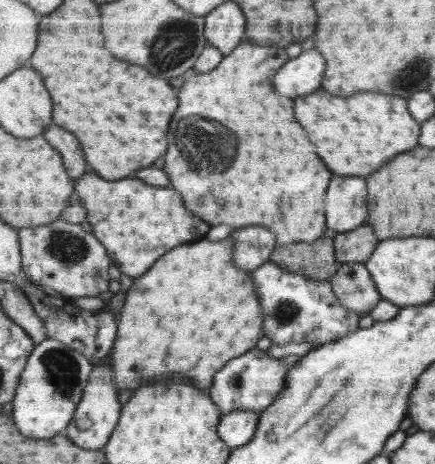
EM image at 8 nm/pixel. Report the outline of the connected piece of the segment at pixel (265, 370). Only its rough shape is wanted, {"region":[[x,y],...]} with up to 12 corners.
{"region":[[256,346],[216,372],[222,415],[262,412],[294,364]]}

